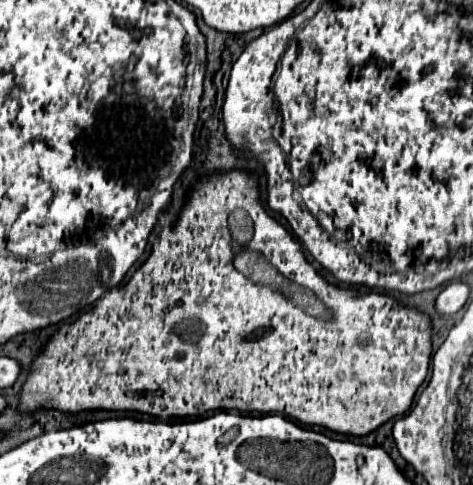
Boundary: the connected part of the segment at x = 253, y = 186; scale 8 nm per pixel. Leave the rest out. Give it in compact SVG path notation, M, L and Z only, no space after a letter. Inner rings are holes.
M230 170L226 174L202 178L198 188L194 188L194 192L188 196L188 202L174 230L166 236L160 236L158 242L152 245L148 260L132 274L128 284L108 290L88 312L78 316L78 320L62 326L52 336L50 344L28 372L28 380L22 388L20 410L36 410L40 406L58 408L62 412L104 408L134 410L158 418L200 416L208 410L242 410L264 414L276 412L310 426L316 424L354 436L364 436L382 426L386 420L408 412L416 390L428 374L432 352L428 318L414 308L400 306L392 296L386 294L330 286L306 262L302 246L286 230L286 220L279 220L283 218L275 212L271 211L270 214L279 222L264 212L258 184L252 174ZM240 208L244 208L244 212L254 222L254 238L250 242L250 250L256 250L268 258L288 280L310 288L330 310L328 318L304 314L278 292L250 282L234 268L228 216ZM214 274L216 278L224 276L228 280L240 280L240 290L194 290L194 286L202 288L202 284L208 284L206 280L212 280ZM178 284L186 284L186 290L174 290ZM410 322L414 324L412 328L418 330L418 336L412 338L410 334L410 338L402 338L408 336L406 328ZM358 326L362 332L370 334L388 330L388 338L378 340L372 336L372 340L358 340ZM344 374L352 374L352 382L356 382L356 394L348 394L348 406L344 406Z

